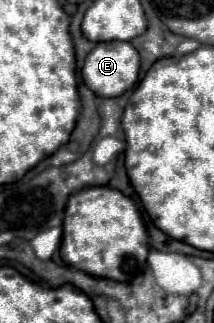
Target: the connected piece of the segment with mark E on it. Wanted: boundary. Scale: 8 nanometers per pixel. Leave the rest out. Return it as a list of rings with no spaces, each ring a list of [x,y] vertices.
[[[101,42],[87,54],[81,76],[97,96],[121,96],[137,84],[139,54],[131,42]]]

